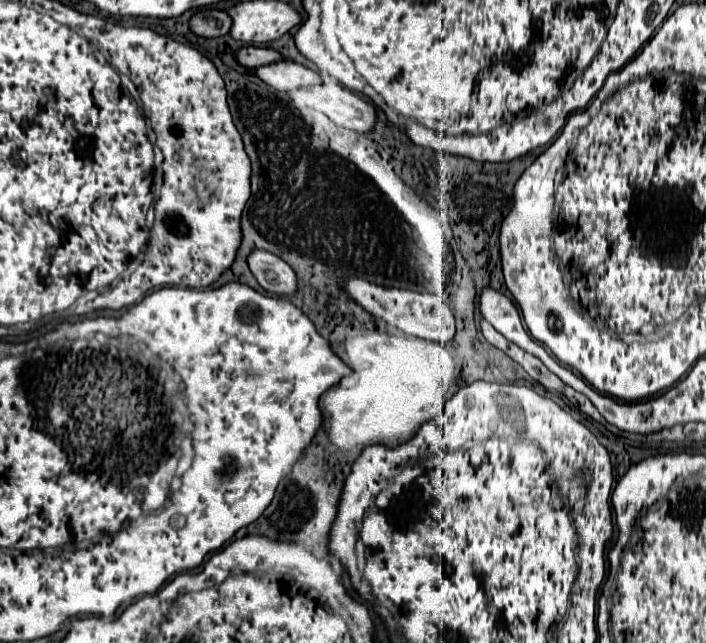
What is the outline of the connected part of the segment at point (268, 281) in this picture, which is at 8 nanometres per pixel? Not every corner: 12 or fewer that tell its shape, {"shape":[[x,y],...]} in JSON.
{"shape":[[265,249],[251,251],[247,265],[269,293],[297,289],[295,271]]}

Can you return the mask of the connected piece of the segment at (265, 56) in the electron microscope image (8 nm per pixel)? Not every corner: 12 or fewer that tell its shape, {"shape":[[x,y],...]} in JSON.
{"shape":[[247,45],[235,53],[239,65],[255,69],[281,55],[273,49]]}

